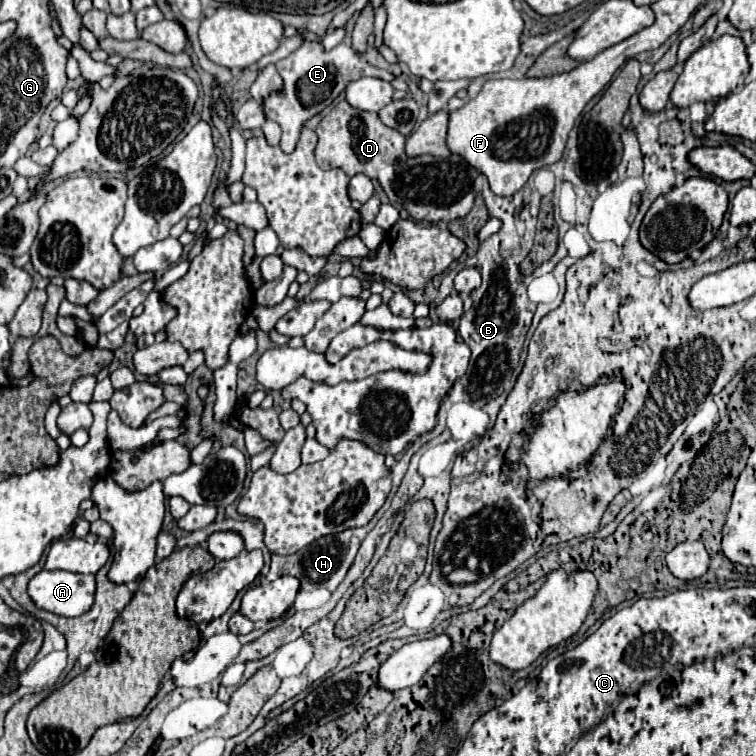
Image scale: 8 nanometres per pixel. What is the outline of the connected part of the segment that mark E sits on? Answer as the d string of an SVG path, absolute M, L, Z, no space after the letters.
M302 42L298 50L294 50L290 56L282 58L276 64L276 70L284 80L284 88L280 92L270 94L264 100L264 114L268 120L274 120L280 124L282 128L280 150L286 154L294 152L304 122L316 116L318 112L322 112L326 106L330 106L352 80L358 80L364 76L376 76L390 82L394 78L388 70L374 68L372 64L368 64L364 58L360 58L354 52L352 46L344 42L332 50L324 50L320 42Z

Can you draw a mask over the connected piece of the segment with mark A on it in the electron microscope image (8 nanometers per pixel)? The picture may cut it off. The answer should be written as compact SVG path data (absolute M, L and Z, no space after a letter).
M42 570L30 580L28 594L38 608L64 618L76 618L92 608L92 600L96 596L96 576Z

